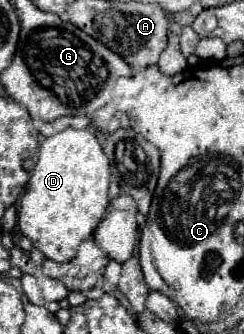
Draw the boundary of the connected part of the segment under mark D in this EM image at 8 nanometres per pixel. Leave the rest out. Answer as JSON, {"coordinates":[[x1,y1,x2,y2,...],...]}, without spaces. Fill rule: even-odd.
{"coordinates":[[66,127,52,137,46,137,40,143,28,189,20,201,18,227,48,259,72,259,78,245,94,233,110,203,108,188,111,171,110,161,98,137,90,129,78,131,74,127]]}

